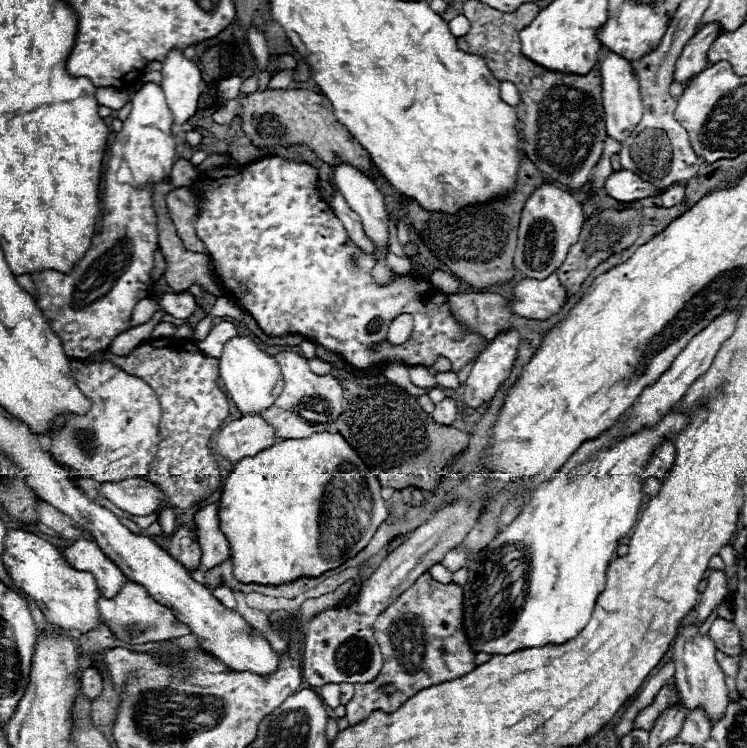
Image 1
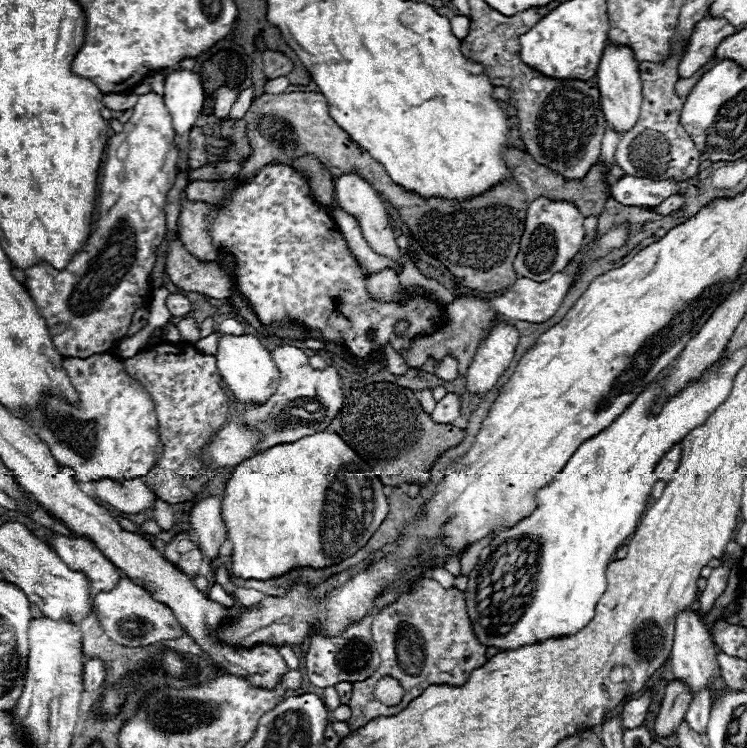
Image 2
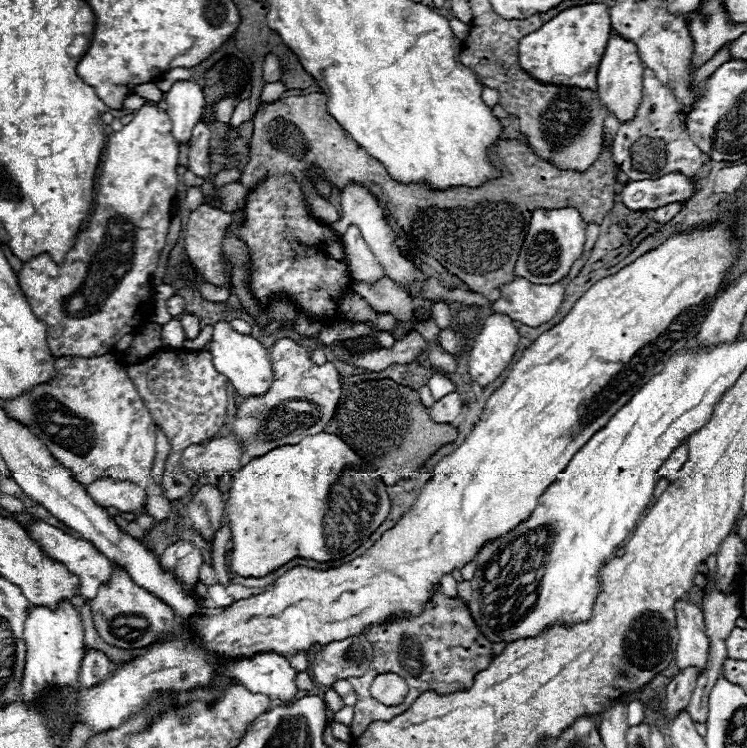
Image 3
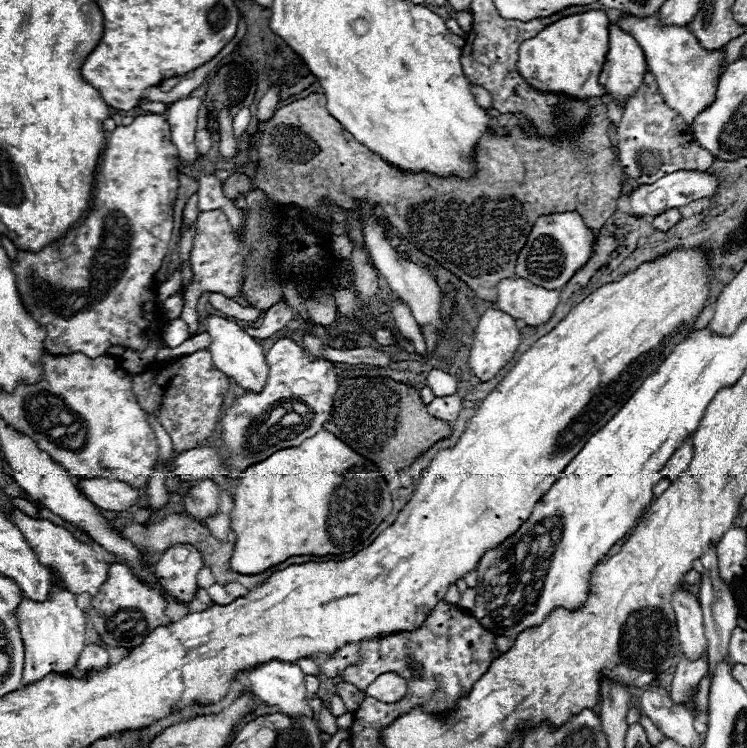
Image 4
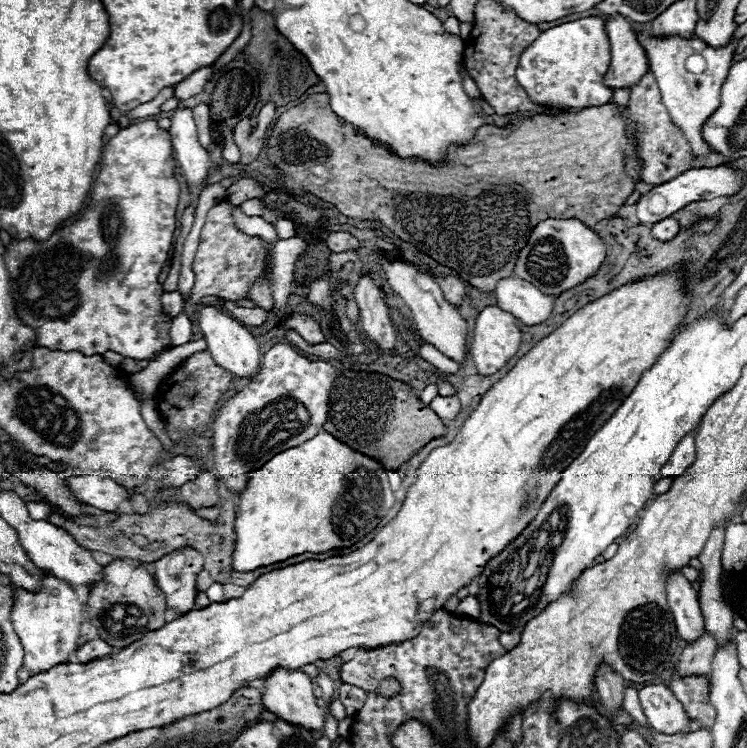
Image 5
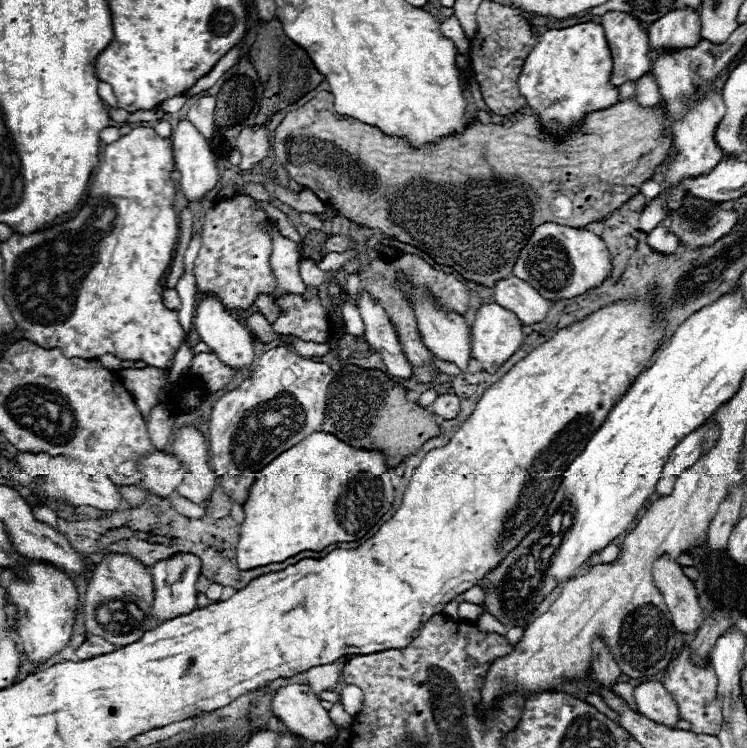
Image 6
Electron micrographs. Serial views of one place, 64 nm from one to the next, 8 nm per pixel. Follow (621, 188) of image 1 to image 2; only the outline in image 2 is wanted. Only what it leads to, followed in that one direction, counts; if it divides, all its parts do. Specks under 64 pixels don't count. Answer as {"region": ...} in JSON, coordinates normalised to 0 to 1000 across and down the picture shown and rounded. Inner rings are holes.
{"region":[[[835,235],[817,249],[819,265],[835,275],[865,275],[876,278],[886,273],[894,262],[910,259],[908,241],[867,241],[867,238],[849,238]]]}

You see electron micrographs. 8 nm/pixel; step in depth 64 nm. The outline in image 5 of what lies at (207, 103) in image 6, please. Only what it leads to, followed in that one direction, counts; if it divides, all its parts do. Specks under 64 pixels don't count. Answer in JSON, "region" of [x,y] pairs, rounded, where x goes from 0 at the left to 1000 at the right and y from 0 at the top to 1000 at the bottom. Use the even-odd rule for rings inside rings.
{"region":[[[265,139],[257,144],[257,155],[262,160],[262,171],[265,171],[265,184],[268,193],[273,198],[278,198],[284,193],[284,182],[281,182],[281,139]]]}

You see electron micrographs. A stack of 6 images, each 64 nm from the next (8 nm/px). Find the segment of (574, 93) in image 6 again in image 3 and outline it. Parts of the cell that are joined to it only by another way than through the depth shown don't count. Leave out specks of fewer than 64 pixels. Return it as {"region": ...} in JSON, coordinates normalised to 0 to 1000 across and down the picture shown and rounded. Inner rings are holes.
{"region":[[[782,5],[750,16],[723,40],[701,48],[693,64],[693,86],[726,112],[801,120],[798,102],[817,51],[817,13],[811,5]]]}

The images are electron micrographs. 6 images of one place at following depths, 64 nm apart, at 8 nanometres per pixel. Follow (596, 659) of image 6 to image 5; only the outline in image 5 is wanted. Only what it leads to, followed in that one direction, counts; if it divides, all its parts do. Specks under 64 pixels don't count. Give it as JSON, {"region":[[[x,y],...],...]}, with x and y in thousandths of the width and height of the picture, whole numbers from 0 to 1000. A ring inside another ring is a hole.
{"region":[[[803,888],[798,898],[798,922],[809,947],[825,955],[833,947],[833,922],[838,909],[814,888]]]}

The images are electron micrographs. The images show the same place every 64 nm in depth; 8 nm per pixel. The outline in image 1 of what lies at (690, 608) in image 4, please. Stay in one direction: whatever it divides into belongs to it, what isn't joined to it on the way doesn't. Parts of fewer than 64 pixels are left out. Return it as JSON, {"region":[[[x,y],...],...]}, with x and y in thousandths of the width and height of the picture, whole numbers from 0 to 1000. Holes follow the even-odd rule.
{"region":[[[932,834],[910,837],[908,850],[900,858],[900,885],[905,890],[902,914],[910,922],[910,930],[913,930],[916,941],[924,949],[932,947],[932,944],[940,944],[953,965],[961,963],[969,955],[969,949],[977,939],[975,920],[972,920],[972,912],[969,912],[969,898],[964,896],[964,890],[956,880],[959,869],[961,866],[956,864],[956,858],[948,850],[940,850]]]}

